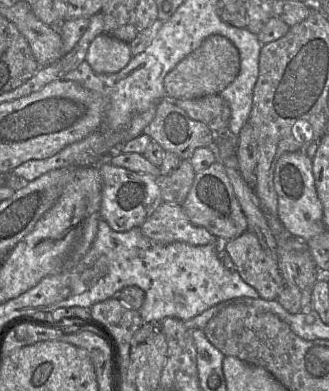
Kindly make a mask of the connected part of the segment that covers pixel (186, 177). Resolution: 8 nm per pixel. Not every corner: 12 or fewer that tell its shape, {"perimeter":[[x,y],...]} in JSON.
{"perimeter":[[190,160],[158,180],[163,202],[181,205],[195,171]]}

